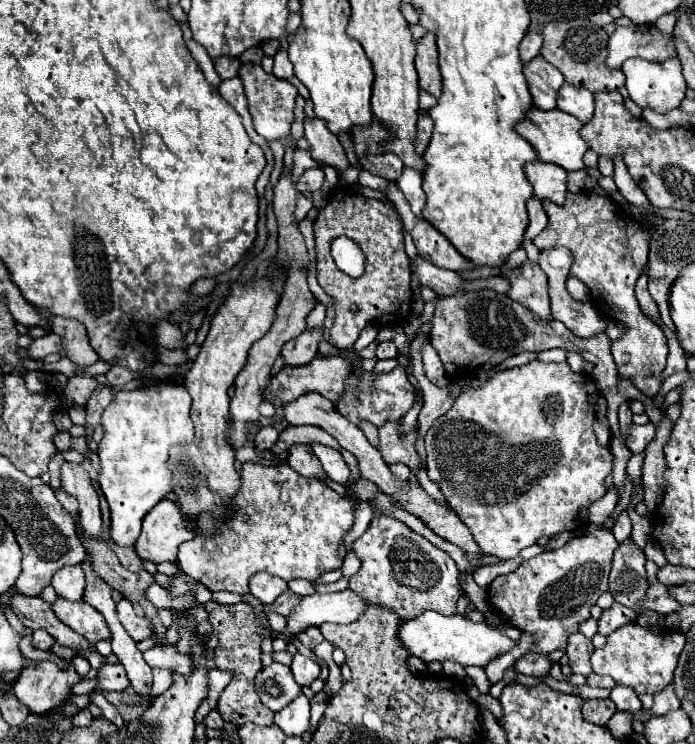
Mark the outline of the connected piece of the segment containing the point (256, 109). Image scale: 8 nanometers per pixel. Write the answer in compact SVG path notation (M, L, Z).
M241 64L239 78L245 86L245 96L249 102L249 112L253 116L253 126L257 134L261 134L265 140L283 140L289 136L291 122L293 122L293 106L297 98L297 88L287 82L279 80L273 74L267 74L261 64Z

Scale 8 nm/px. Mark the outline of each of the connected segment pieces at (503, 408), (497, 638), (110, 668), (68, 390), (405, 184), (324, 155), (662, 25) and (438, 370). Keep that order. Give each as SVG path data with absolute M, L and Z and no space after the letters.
M535 360L535 362L529 362L525 366L515 366L515 368L495 372L477 390L463 392L453 402L451 410L445 416L439 416L433 422L433 426L429 428L429 432L425 436L425 446L427 446L427 454L429 454L427 456L427 474L441 488L447 504L455 510L455 514L459 514L461 522L465 522L469 526L471 534L475 534L475 540L479 542L479 546L485 554L497 556L501 560L509 560L509 558L515 558L523 548L533 546L541 536L549 538L549 536L565 532L565 530L579 530L583 526L585 528L589 526L587 508L605 494L605 478L611 474L611 468L613 468L611 450L607 450L605 446L599 446L597 438L593 434L593 422L596 419L594 414L596 413L595 397L597 395L598 390L593 380L588 375L573 372L567 362L563 362L563 364L545 364L545 362Z
M427 610L411 620L403 620L399 624L397 638L411 656L421 658L425 664L451 660L461 666L481 666L481 668L485 668L495 656L515 646L515 642L505 634L501 634L497 628L489 628L483 622L475 624L463 616L435 614L433 610Z
M105 664L99 668L97 674L97 688L99 690L125 690L129 686L127 674L121 664Z
M71 376L67 386L65 386L65 394L81 408L87 406L87 400L91 396L91 392L97 388L97 380L91 376Z
M403 168L401 178L397 180L397 186L401 188L401 192L405 194L407 202L411 204L411 210L421 216L421 210L425 206L425 192L421 188L421 172L415 168Z
M305 118L305 140L311 144L311 156L315 160L321 160L337 170L345 170L349 166L337 136L327 130L323 120Z
M669 12L669 14L663 14L655 26L659 26L659 30L663 30L663 34L671 34L673 32L673 26L675 26L675 14Z
M429 342L423 346L423 366L425 366L425 376L437 388L447 388L451 384L449 378L445 378L445 370L443 370L443 362L439 354L435 354L435 348Z

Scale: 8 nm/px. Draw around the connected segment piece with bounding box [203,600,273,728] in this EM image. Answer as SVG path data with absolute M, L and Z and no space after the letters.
M207 602L203 608L209 614L209 622L213 626L213 634L217 636L215 646L215 666L219 670L227 670L233 674L231 682L225 686L225 690L219 696L217 712L225 722L231 722L235 728L253 722L259 726L271 726L273 724L273 712L261 704L257 692L255 692L255 674L261 670L261 642L265 638L271 638L271 632L267 626L261 624L261 618L255 614L255 608L251 604L239 602L231 606L223 606L217 602Z

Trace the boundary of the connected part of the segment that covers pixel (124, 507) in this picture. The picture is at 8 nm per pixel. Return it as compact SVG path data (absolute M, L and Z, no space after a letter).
M165 382L137 388L131 392L117 392L113 402L105 408L101 416L103 426L103 440L99 442L99 458L101 458L101 474L99 484L109 502L111 510L111 528L109 538L117 546L133 546L141 534L141 520L143 516L161 502L171 492L171 478L173 474L167 468L167 452L173 444L187 444L193 438L193 422L189 418L191 396L183 386L171 386Z

